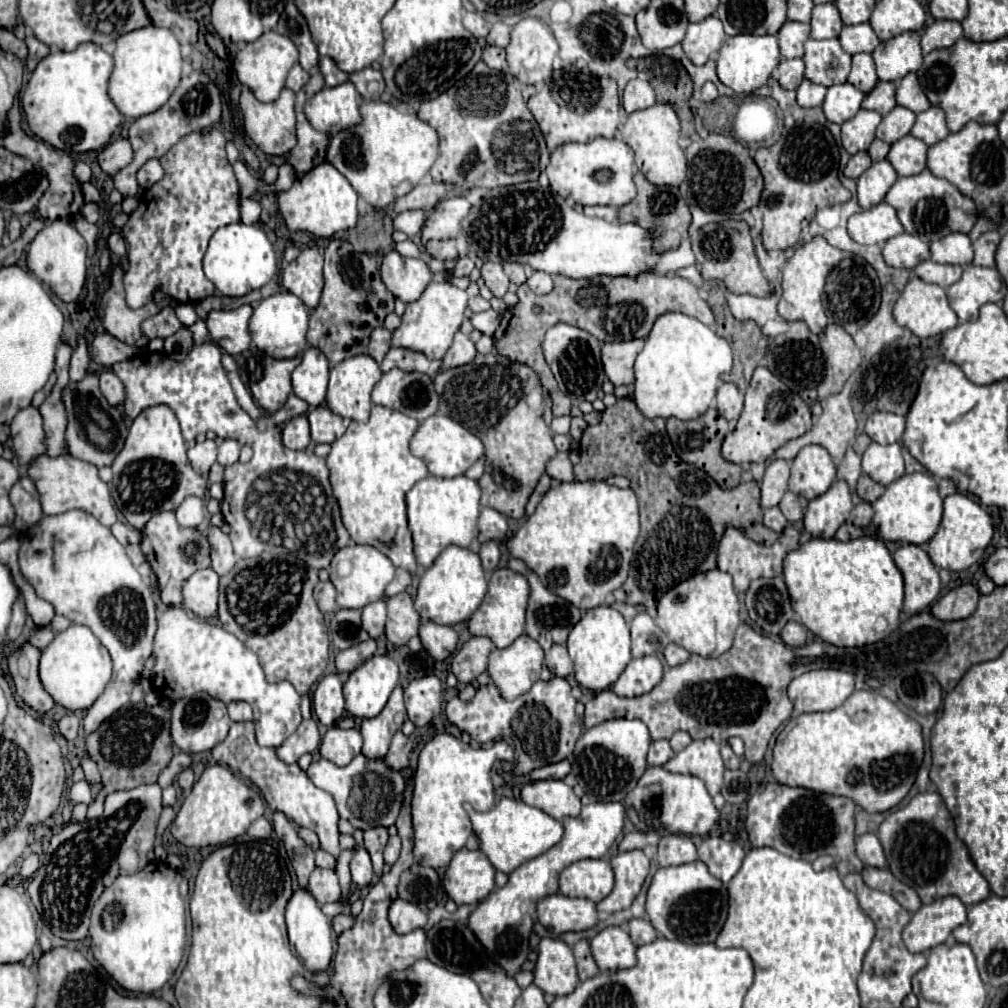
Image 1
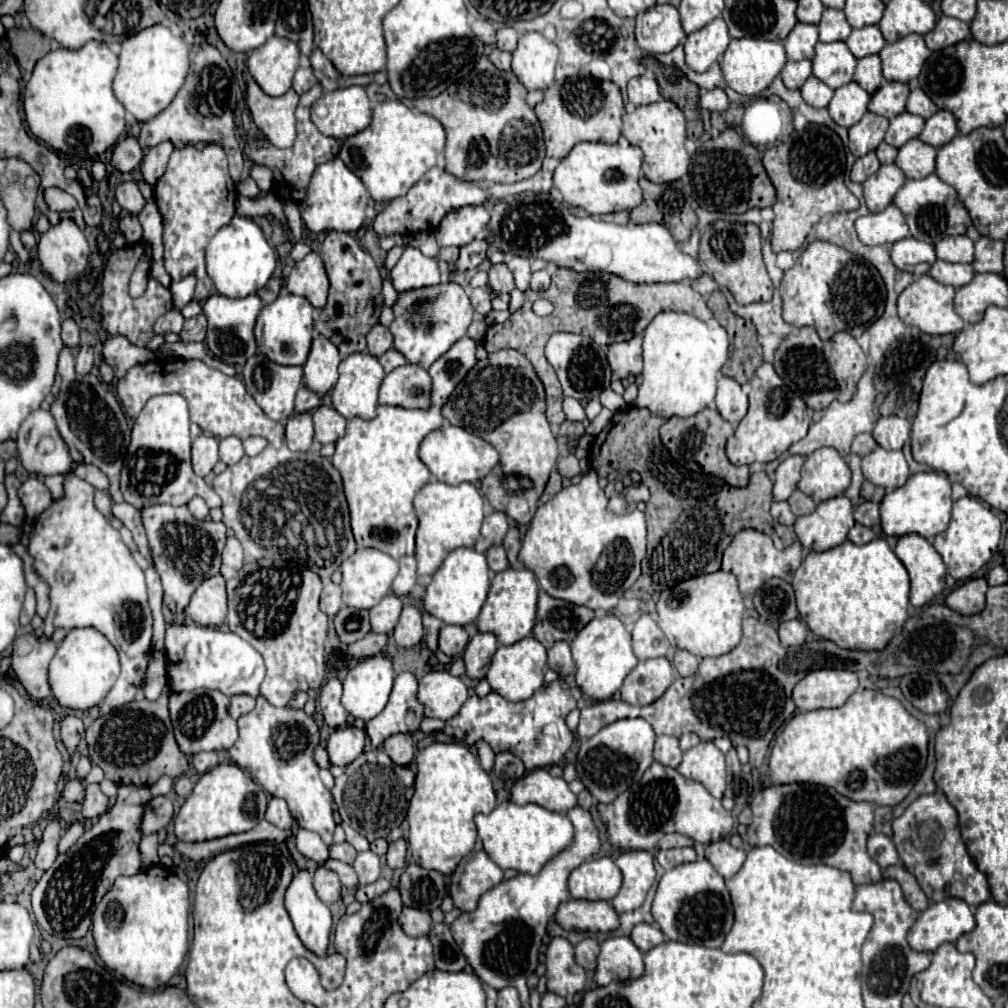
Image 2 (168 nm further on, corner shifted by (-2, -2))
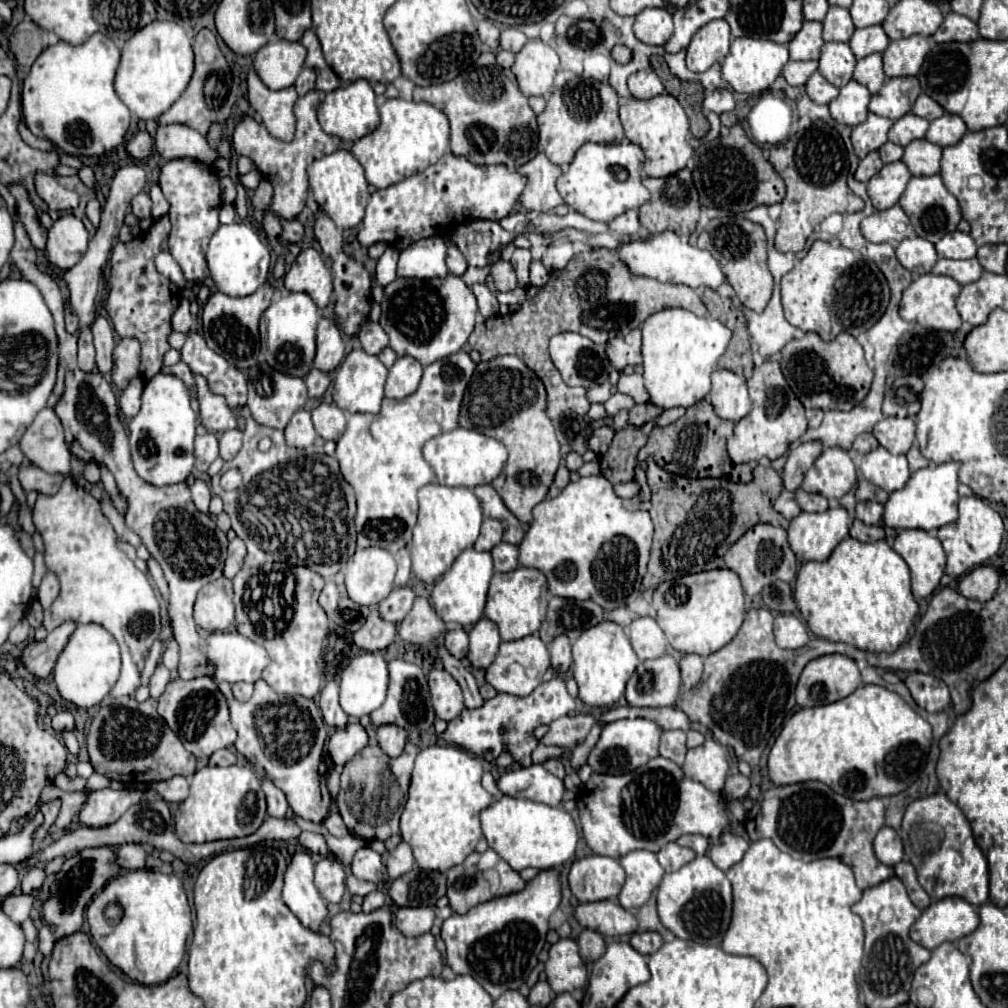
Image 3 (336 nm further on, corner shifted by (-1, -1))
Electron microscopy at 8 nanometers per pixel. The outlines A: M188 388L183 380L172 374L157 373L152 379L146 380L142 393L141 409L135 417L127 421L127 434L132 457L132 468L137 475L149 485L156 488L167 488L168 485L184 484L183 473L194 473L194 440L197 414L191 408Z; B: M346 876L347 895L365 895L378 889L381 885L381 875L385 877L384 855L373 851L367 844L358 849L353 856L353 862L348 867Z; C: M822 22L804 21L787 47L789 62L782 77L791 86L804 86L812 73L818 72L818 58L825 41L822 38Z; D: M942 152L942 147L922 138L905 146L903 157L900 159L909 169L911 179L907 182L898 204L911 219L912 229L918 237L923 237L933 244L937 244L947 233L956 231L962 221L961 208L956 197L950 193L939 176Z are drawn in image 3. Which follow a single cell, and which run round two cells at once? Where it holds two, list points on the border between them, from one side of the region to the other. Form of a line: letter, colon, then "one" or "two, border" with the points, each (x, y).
A: one
B: two, border (349, 873), (362, 880), (371, 881), (379, 885)
C: two, border (790, 60), (804, 60), (817, 60)
D: two, border (938, 174), (924, 175), (911, 176)

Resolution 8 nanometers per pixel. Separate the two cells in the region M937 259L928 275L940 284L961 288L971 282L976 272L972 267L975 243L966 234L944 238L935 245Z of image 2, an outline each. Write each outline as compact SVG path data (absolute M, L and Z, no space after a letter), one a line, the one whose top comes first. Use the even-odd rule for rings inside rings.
M966 234L944 238L935 245L937 259L952 263L971 263L975 243Z
M936 259L929 270L928 275L934 280L940 284L954 286L954 288L966 286L976 275L971 263L952 263L940 259Z

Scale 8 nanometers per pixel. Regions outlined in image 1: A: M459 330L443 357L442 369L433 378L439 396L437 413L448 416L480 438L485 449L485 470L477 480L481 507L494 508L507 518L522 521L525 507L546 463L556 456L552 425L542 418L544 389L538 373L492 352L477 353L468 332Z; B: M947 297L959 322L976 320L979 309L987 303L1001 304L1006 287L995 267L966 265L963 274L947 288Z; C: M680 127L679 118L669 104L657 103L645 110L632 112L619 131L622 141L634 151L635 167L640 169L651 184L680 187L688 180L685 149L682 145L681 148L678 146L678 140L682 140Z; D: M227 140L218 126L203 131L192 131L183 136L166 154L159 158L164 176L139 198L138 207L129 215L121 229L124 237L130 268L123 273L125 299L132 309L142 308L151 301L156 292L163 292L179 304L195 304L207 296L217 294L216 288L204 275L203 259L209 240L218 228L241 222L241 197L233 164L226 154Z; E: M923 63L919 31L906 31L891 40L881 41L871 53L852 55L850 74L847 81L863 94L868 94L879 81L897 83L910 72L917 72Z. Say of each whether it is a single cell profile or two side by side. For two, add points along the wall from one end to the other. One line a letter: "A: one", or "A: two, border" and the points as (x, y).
A: two, border (477, 353), (467, 363), (442, 369)
B: one
C: one
D: one
E: two, border (871, 53), (874, 69), (879, 80)

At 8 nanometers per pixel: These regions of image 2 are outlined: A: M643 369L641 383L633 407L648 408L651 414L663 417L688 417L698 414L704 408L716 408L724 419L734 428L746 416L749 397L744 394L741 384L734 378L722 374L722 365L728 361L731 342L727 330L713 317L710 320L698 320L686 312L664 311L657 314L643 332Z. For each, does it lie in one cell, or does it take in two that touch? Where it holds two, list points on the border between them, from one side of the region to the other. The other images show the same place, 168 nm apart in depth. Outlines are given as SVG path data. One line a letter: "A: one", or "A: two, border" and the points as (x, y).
A: two, border (723, 375), (717, 381), (717, 390), (714, 395), (715, 405), (718, 409)

